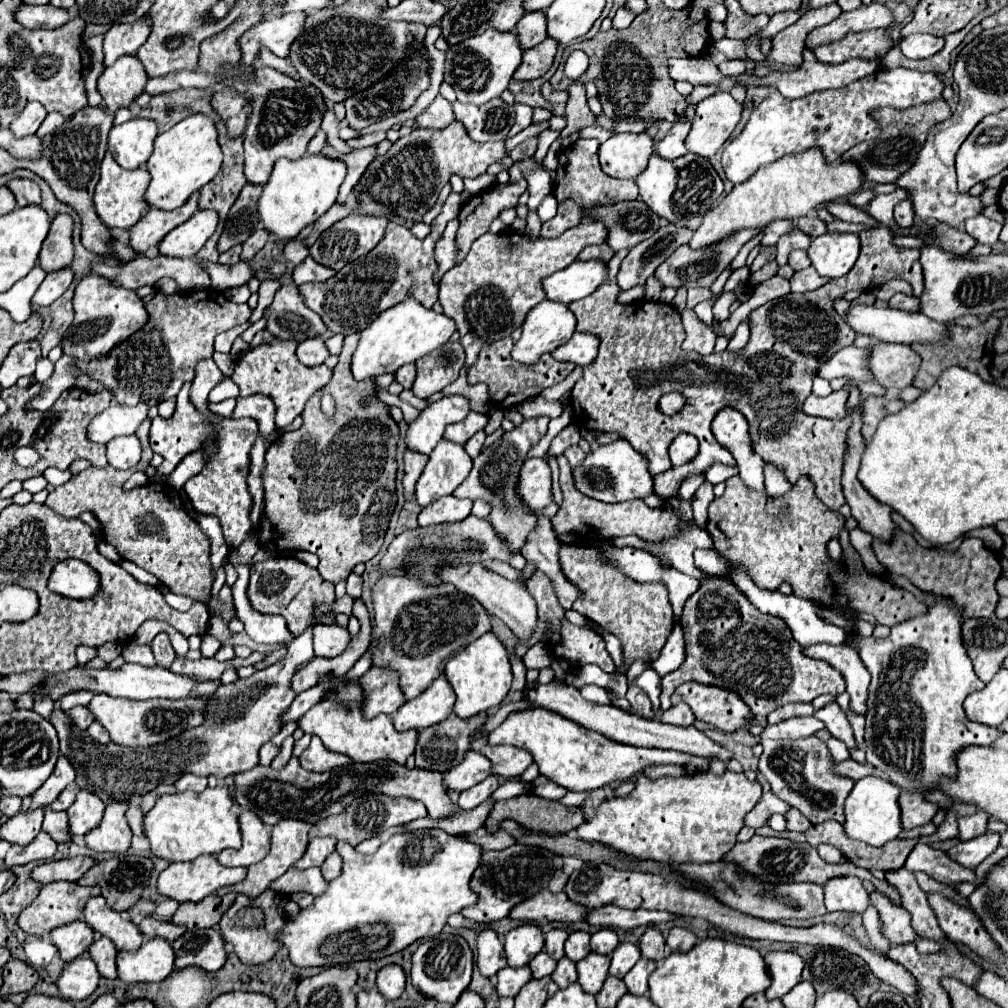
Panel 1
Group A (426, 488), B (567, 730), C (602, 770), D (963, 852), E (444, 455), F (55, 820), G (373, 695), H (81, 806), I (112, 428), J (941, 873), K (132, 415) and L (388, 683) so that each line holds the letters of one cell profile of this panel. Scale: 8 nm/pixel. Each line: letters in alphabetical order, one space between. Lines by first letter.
A E
B C
D
F
G L
H
I K
J

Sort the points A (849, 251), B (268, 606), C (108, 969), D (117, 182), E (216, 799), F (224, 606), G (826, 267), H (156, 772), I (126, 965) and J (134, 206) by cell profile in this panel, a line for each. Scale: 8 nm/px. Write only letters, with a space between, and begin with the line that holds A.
A G
B
C
D J
E
F
H
I

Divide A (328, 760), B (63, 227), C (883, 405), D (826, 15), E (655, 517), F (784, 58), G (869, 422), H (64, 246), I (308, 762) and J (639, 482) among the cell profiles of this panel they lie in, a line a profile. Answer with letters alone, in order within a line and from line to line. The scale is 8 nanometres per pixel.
A I
B H
C G
D F
E
J

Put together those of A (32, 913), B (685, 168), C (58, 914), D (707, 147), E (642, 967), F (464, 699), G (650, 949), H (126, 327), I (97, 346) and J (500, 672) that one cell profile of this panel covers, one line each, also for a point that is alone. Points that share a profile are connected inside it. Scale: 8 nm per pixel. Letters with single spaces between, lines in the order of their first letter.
A C
B
D
E
F J
G
H I

